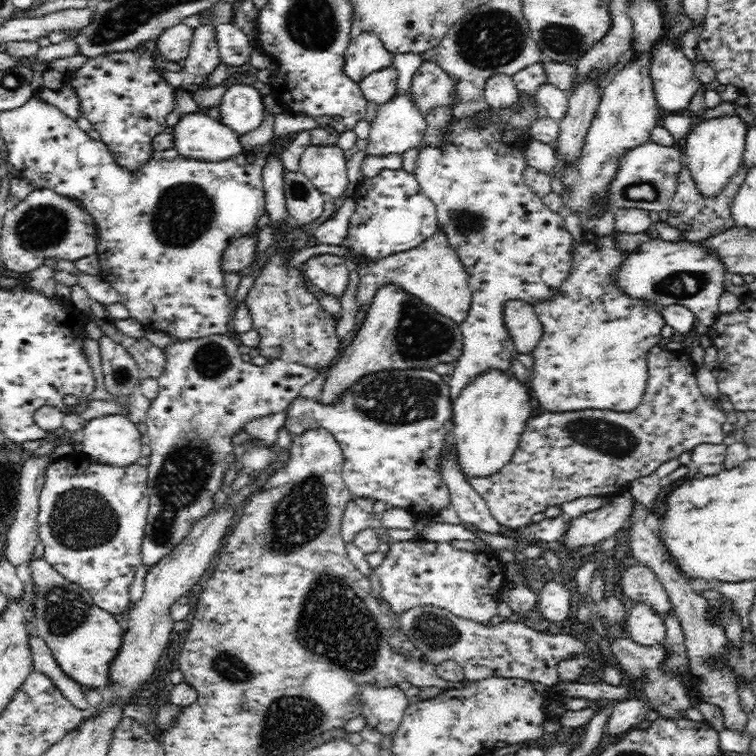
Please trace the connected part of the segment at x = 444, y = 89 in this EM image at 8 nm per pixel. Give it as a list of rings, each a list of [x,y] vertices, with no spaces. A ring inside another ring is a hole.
[[[431,60],[424,61],[413,76],[409,94],[422,114],[438,106],[452,107],[452,102],[457,101],[456,79]]]

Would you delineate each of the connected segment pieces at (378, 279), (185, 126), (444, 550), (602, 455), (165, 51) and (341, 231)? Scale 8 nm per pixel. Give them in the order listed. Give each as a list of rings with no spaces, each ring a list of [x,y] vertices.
[[[439,229],[416,248],[380,258],[376,262],[356,261],[360,261],[361,267],[360,271],[354,273],[354,276],[361,278],[360,286],[358,286],[360,303],[365,303],[366,299],[373,299],[380,286],[394,285],[457,323],[462,322],[468,314],[472,300],[472,291],[468,284],[469,275],[466,273],[460,257],[449,245],[445,234]]]
[[[192,109],[186,113],[178,113],[172,119],[174,132],[172,132],[173,148],[179,155],[208,161],[223,161],[235,154],[244,152],[240,146],[240,135],[232,131],[220,121],[212,119],[204,112]]]
[[[421,539],[408,542],[388,542],[390,550],[384,555],[383,562],[374,569],[382,586],[382,598],[388,601],[394,615],[400,614],[416,606],[430,605],[444,608],[455,616],[466,618],[473,622],[488,625],[488,622],[498,615],[498,600],[496,594],[501,592],[505,584],[505,565],[493,554],[466,552],[458,550],[446,542],[429,542]]]
[[[654,345],[645,358],[648,367],[648,384],[640,406],[628,412],[612,410],[580,410],[579,412],[542,412],[530,417],[520,434],[518,448],[512,460],[492,477],[472,479],[466,482],[478,492],[491,514],[501,525],[524,528],[532,522],[536,513],[546,511],[548,506],[560,507],[578,498],[608,497],[628,492],[629,484],[642,476],[656,472],[661,464],[679,458],[684,451],[692,452],[699,444],[720,444],[728,431],[726,411],[712,400],[704,398],[696,384],[696,366],[690,354],[683,350],[669,351]]]
[[[186,24],[172,26],[162,32],[162,36],[155,41],[158,55],[165,62],[177,67],[188,57],[190,43],[192,43],[193,29]]]
[[[352,199],[345,200],[343,205],[337,208],[331,217],[315,228],[313,235],[316,238],[316,242],[334,246],[345,244],[349,220],[354,211],[354,201]]]

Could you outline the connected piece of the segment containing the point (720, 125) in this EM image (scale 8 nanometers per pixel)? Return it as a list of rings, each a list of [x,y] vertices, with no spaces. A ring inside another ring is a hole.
[[[742,112],[718,118],[702,118],[702,121],[680,144],[683,145],[685,164],[695,188],[703,198],[712,198],[722,193],[741,166],[750,121]]]

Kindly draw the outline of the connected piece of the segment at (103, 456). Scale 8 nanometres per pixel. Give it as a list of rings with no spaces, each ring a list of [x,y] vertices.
[[[121,414],[100,416],[92,418],[84,423],[82,432],[80,432],[82,454],[84,457],[99,464],[110,466],[130,466],[136,462],[142,461],[142,434],[136,428],[136,420],[131,420]]]

